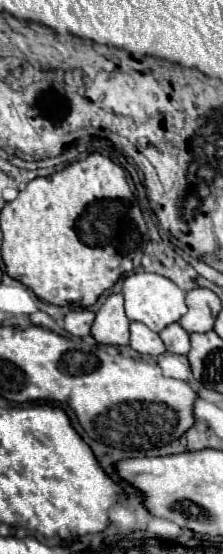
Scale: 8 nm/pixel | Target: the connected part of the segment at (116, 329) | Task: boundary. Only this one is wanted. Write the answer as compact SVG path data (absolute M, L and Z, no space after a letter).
M110 294L100 310L96 312L96 320L92 324L92 338L98 344L112 344L112 346L126 346L130 338L130 320L124 312L124 298L122 294Z

